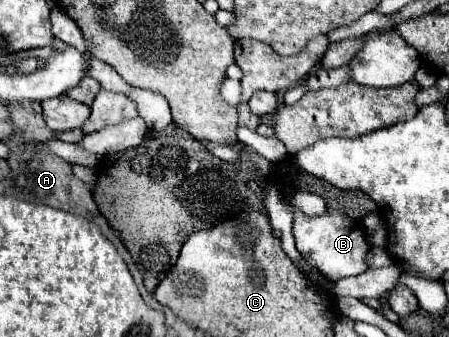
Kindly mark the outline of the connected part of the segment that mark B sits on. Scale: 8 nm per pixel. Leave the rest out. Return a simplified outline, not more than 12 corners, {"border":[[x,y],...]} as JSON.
{"border":[[295,210],[297,250],[331,282],[367,270],[361,220]]}

